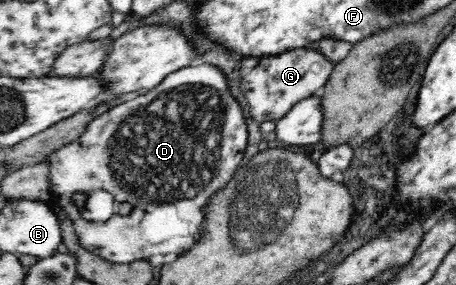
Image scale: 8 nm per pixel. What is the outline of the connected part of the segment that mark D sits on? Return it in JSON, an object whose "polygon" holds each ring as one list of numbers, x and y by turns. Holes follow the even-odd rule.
{"polygon":[[211,63,183,67,167,75,146,95,106,110,88,124,87,130,76,141,48,156,53,202,68,213,82,247,109,262,132,263,138,259,148,259,156,253,180,255,192,249,202,237,202,207,208,203,210,195,220,191,233,179,244,163,248,140,247,120,242,106,232,95,225,73],[96,190,108,191,116,203,130,203,131,211,124,216,115,212,104,222,82,221,75,195,84,192,88,196]]}

